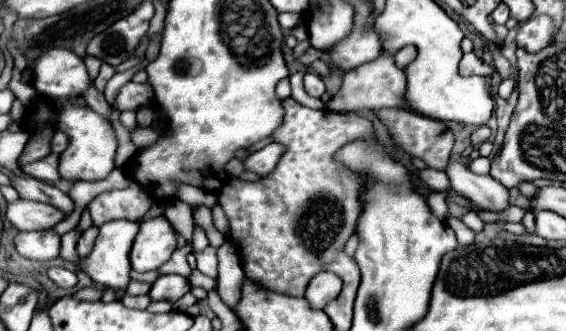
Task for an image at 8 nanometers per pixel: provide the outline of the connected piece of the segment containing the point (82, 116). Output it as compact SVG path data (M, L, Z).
M69 98L57 100L55 104L63 102L61 116L59 116L59 128L69 136L67 150L59 156L59 174L65 180L103 180L107 174L115 168L115 150L117 150L117 138L113 126L103 120L99 114L95 114L91 108L71 106Z

